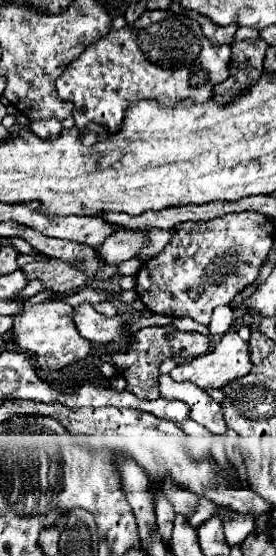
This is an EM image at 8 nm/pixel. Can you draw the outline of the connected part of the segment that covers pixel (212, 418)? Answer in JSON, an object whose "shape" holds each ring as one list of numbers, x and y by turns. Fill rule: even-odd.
{"shape":[[169,374,159,376,159,390,163,398,181,400,189,404,191,416,195,422,205,426,213,434,225,434,229,428,223,420,223,408,217,404,205,390,197,388,191,382,175,382]]}

